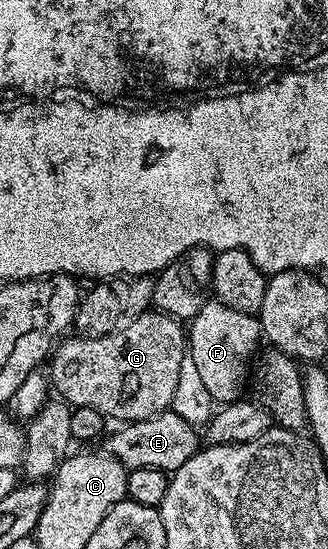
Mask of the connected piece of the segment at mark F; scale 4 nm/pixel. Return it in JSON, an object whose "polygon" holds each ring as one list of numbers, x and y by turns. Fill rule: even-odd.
{"polygon":[[218,299,207,300,188,325,188,353,213,402,230,404,239,398,240,385,261,342,261,322,251,313,238,312]]}

